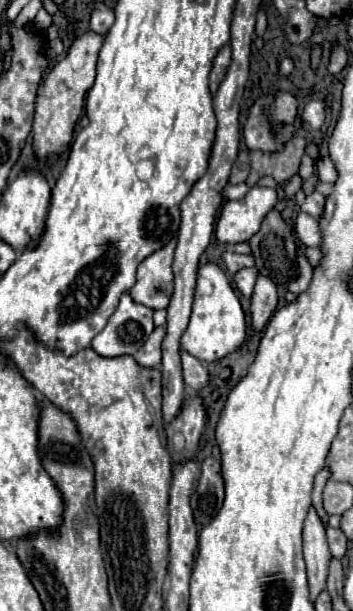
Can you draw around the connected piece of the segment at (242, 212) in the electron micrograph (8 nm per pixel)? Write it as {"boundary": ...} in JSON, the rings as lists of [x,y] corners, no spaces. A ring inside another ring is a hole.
{"boundary":[[[253,186],[241,200],[225,200],[215,236],[223,244],[247,242],[261,226],[263,216],[275,206],[277,194],[271,188]]]}

